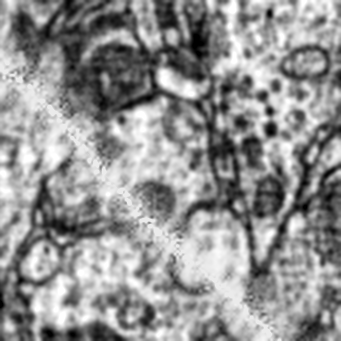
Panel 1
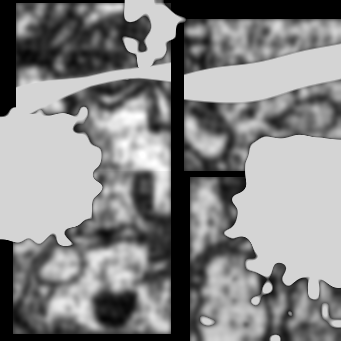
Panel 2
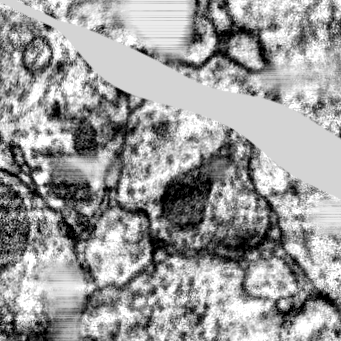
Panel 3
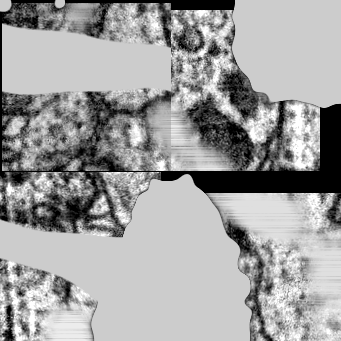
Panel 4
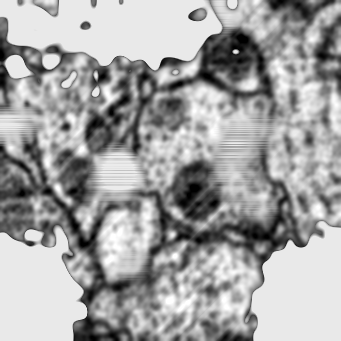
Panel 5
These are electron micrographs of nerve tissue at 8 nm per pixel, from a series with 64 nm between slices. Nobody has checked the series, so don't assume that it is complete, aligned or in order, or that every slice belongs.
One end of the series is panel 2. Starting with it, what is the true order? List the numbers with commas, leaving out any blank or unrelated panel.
2, 1, 5, 3, 4

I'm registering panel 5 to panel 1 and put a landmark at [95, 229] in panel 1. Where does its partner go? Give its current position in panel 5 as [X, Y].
[237, 238]

